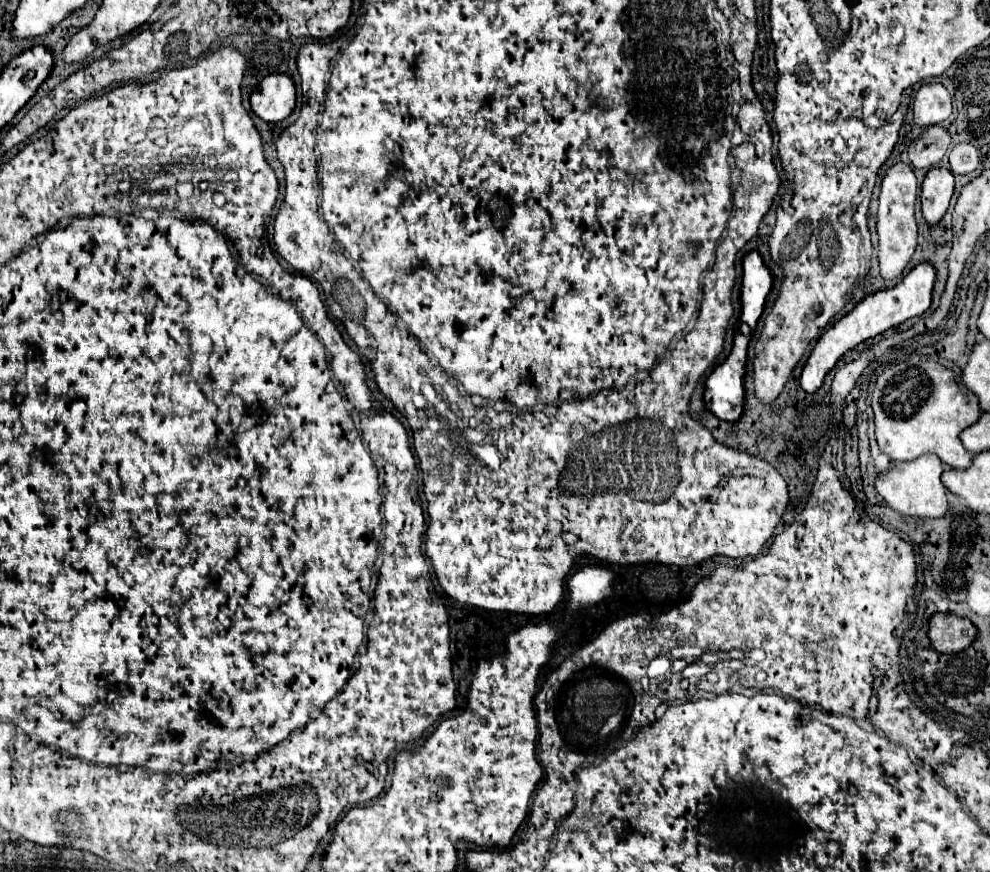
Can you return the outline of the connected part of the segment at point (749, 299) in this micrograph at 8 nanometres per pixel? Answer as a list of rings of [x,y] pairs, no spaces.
[[[750,251],[744,257],[742,265],[744,265],[744,277],[742,277],[742,317],[740,319],[750,329],[754,329],[764,311],[766,297],[772,291],[774,275],[766,267],[758,251]]]

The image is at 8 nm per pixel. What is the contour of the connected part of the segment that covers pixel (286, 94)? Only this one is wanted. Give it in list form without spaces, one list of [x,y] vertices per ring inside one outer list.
[[[272,73],[250,95],[252,111],[266,123],[284,121],[296,105],[296,89],[288,75]]]

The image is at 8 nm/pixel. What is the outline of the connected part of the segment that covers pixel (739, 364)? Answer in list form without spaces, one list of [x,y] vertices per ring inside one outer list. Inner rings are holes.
[[[736,335],[728,359],[706,379],[706,407],[724,421],[738,421],[744,413],[744,373],[750,337]]]

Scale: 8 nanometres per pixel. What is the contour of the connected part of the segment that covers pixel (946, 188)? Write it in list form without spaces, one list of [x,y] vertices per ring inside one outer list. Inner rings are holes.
[[[932,167],[922,183],[922,213],[928,223],[938,223],[952,199],[954,177],[948,169]]]

